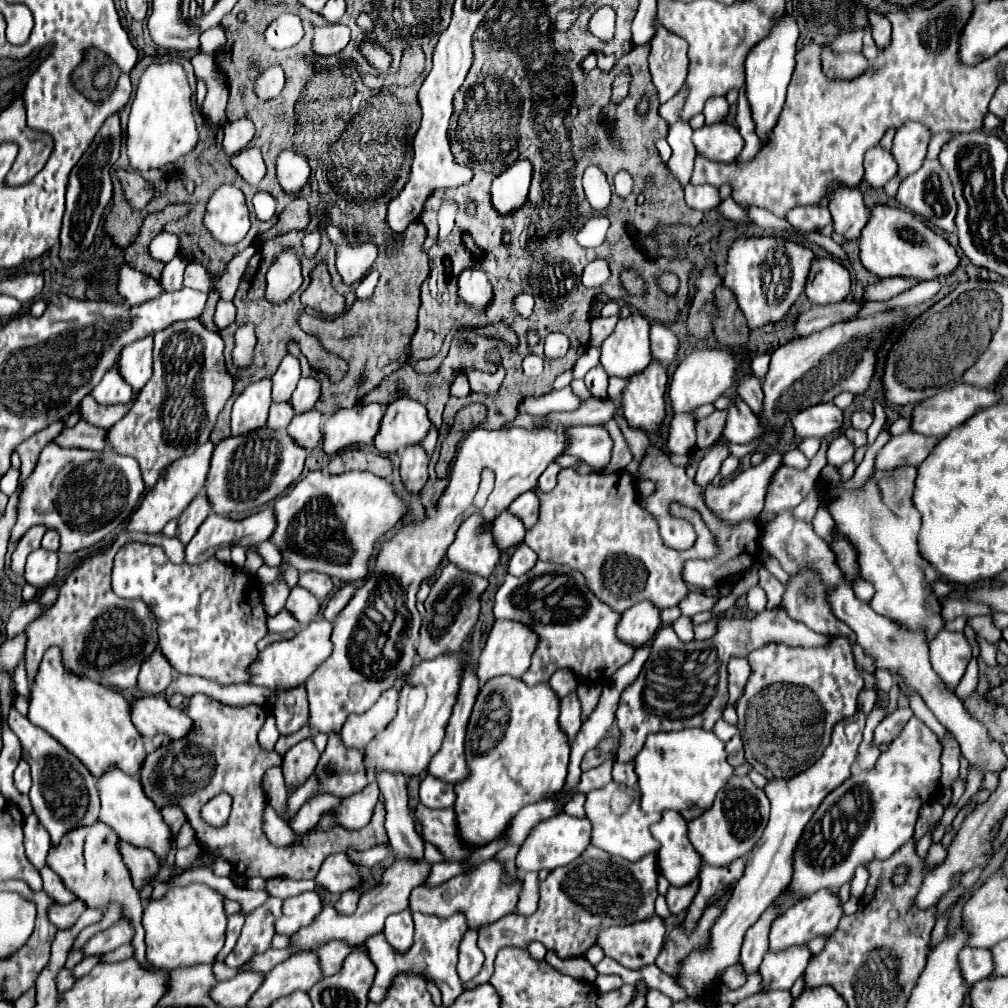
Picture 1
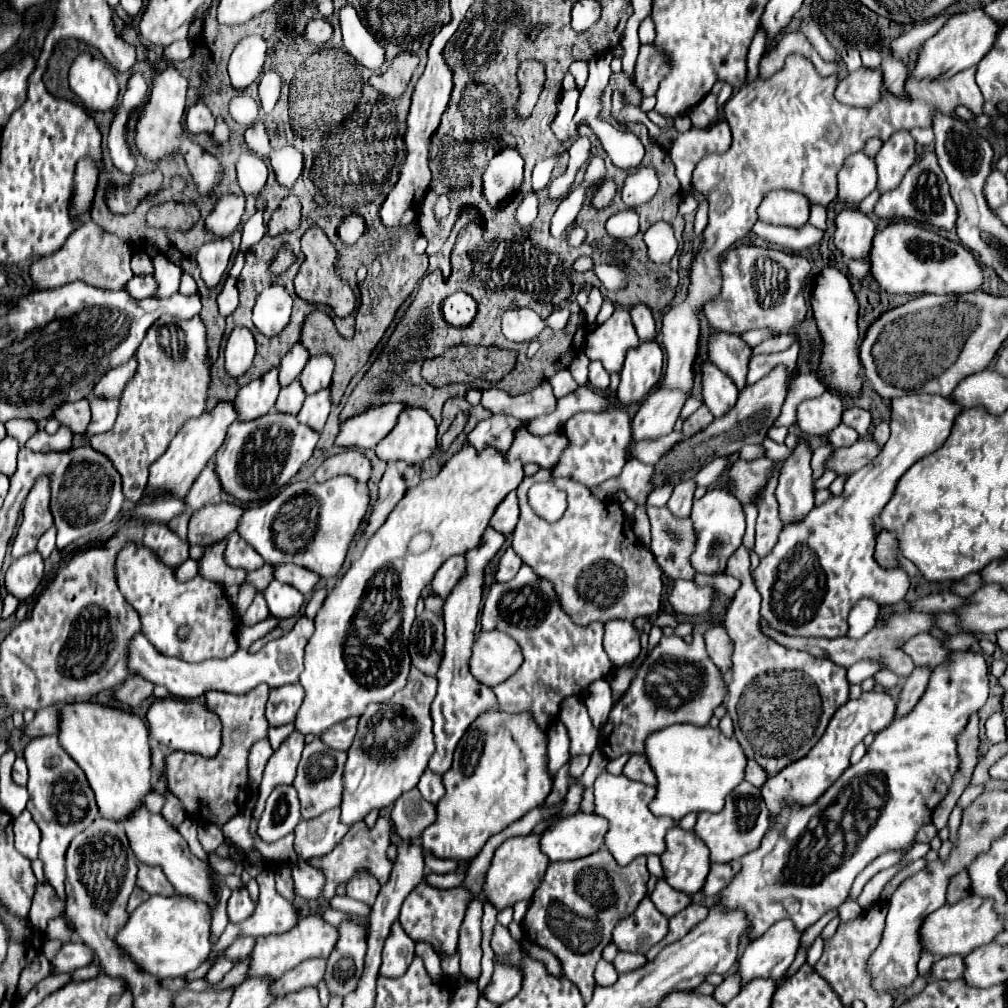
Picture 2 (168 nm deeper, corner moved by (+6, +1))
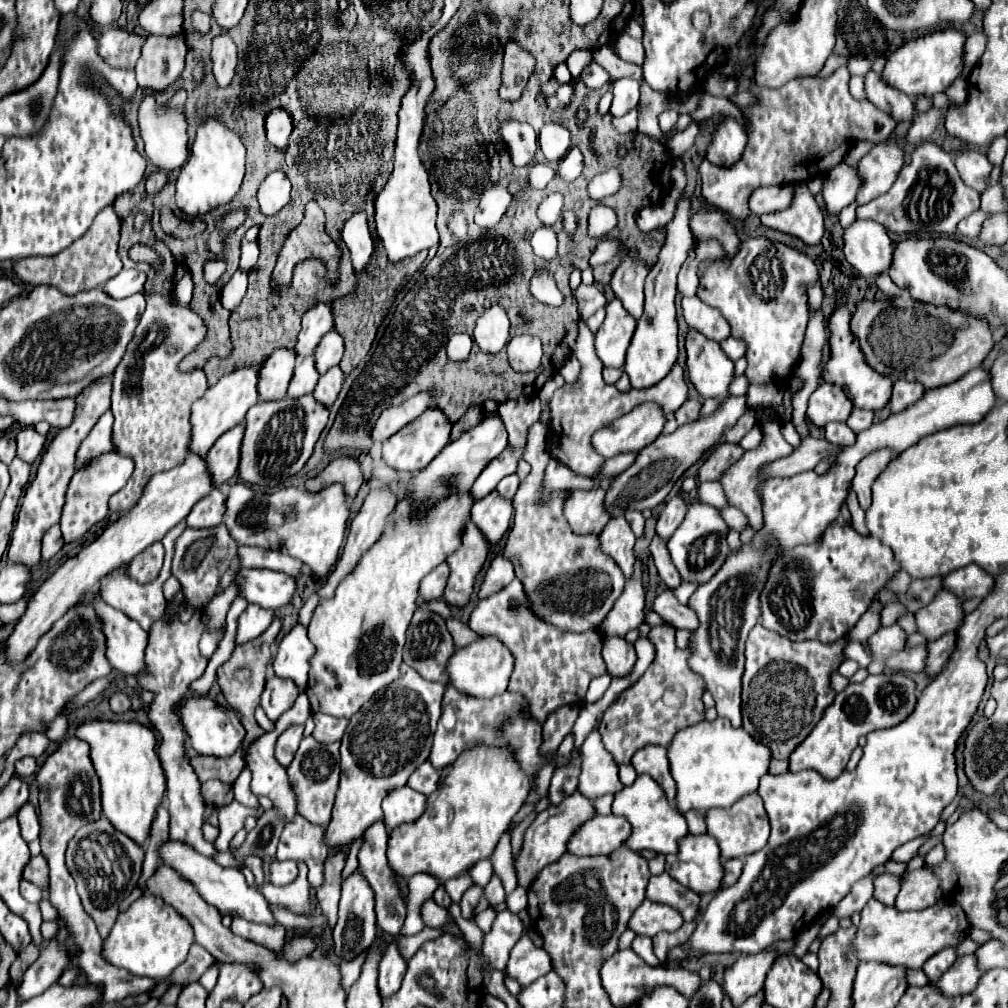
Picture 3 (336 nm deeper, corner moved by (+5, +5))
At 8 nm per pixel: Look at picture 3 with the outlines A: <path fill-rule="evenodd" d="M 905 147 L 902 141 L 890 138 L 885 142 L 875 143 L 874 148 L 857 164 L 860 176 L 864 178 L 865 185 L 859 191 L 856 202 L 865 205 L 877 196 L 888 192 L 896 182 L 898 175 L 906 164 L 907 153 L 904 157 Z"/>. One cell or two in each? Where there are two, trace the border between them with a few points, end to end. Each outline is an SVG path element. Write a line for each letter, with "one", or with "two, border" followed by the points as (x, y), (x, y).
A: one

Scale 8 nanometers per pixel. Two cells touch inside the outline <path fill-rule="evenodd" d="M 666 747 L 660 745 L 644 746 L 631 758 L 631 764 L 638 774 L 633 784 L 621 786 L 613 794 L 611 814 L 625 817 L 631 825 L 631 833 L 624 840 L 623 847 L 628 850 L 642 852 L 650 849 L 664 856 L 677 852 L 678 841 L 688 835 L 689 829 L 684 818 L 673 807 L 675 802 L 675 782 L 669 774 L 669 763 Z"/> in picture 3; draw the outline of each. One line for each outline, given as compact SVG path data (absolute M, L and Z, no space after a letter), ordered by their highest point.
M660 745L644 746L631 758L631 764L636 773L648 774L652 777L661 790L668 798L668 802L675 802L675 782L673 782L672 774L669 774L669 763L666 757L666 747Z
M648 774L637 776L633 784L628 787L621 786L617 793L613 794L611 814L625 817L631 825L631 833L624 840L623 847L636 852L650 849L664 856L677 852L678 841L689 834L684 814L680 814L673 804L668 802L664 791L652 777Z

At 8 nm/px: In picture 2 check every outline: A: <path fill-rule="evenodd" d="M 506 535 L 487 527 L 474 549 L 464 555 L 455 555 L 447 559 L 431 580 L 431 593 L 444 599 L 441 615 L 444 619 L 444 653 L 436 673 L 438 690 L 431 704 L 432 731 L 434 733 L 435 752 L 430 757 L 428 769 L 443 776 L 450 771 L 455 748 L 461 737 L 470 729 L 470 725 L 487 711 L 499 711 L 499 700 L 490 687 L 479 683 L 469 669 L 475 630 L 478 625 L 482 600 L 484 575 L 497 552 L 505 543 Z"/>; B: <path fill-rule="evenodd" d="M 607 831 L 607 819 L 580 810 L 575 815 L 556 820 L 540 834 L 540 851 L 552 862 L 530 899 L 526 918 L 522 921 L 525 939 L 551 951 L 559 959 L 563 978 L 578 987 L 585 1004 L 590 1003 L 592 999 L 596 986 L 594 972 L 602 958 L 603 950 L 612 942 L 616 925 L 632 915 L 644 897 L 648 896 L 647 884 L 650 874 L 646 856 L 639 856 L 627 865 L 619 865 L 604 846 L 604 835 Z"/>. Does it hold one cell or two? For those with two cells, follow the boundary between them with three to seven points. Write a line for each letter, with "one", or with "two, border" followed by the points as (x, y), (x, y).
A: two, border (464, 555), (465, 566), (463, 574), (445, 599)
B: two, border (603, 846), (587, 856), (552, 862)

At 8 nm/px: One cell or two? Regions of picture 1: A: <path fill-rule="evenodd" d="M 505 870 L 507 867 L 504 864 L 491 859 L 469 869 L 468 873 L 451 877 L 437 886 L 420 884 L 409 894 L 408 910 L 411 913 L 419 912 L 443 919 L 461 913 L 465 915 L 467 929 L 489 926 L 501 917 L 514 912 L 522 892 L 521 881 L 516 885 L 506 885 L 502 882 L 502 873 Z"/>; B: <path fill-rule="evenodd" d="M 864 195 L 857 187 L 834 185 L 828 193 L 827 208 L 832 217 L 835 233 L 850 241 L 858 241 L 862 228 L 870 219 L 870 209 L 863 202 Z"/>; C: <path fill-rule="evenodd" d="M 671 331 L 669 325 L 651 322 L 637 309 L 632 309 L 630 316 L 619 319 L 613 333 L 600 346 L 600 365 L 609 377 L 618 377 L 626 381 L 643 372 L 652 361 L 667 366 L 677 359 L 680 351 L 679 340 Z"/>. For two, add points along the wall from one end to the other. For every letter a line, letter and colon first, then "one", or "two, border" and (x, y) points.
A: one
B: one
C: two, border (651, 322), (649, 328), (649, 347), (652, 360)

